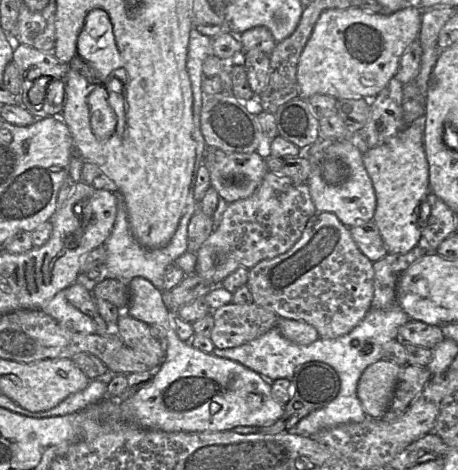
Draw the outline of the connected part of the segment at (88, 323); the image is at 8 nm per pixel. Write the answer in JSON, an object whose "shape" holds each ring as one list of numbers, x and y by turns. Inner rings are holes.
{"shape":[[65,289,47,301,41,310,72,331,83,334,97,333,93,319,68,302]]}

